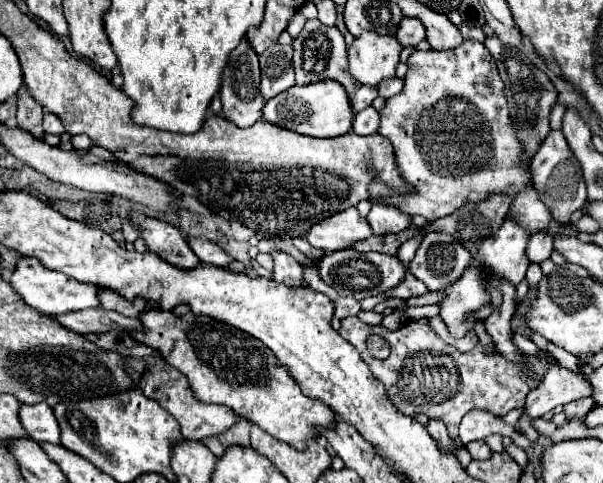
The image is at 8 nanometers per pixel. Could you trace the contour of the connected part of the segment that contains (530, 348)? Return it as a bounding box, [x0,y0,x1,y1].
[514,333,542,357]

